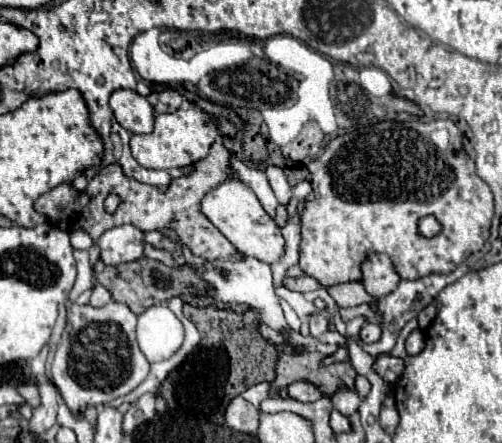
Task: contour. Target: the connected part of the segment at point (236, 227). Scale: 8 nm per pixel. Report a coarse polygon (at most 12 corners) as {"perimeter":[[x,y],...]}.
{"perimeter":[[241,180],[209,190],[201,212],[237,250],[281,258],[281,228]]}

